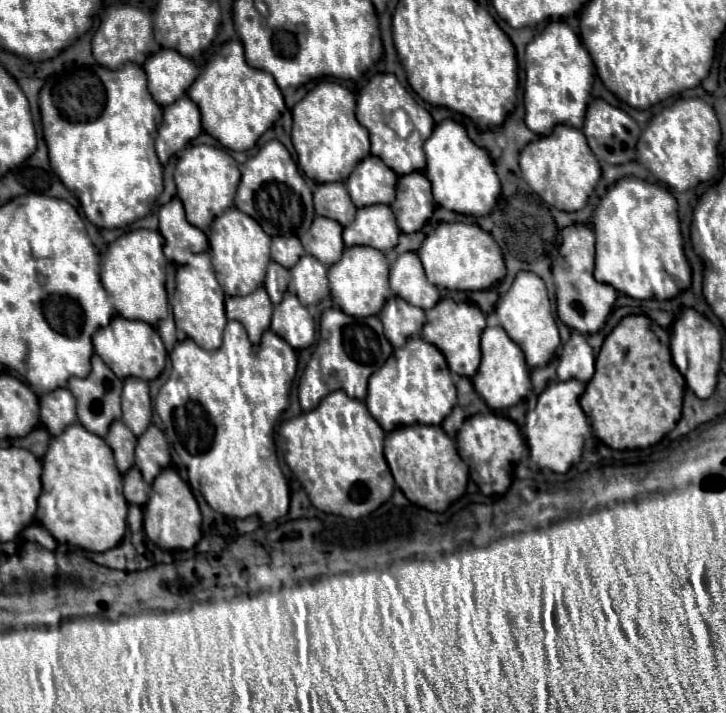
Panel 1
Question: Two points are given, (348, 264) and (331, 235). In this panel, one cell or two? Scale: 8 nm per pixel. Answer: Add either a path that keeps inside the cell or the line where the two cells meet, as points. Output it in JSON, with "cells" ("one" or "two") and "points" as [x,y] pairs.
{"cells":"two","points":[[327,269],[332,264],[338,262],[339,257],[342,257],[342,254],[344,253],[345,247]]}

